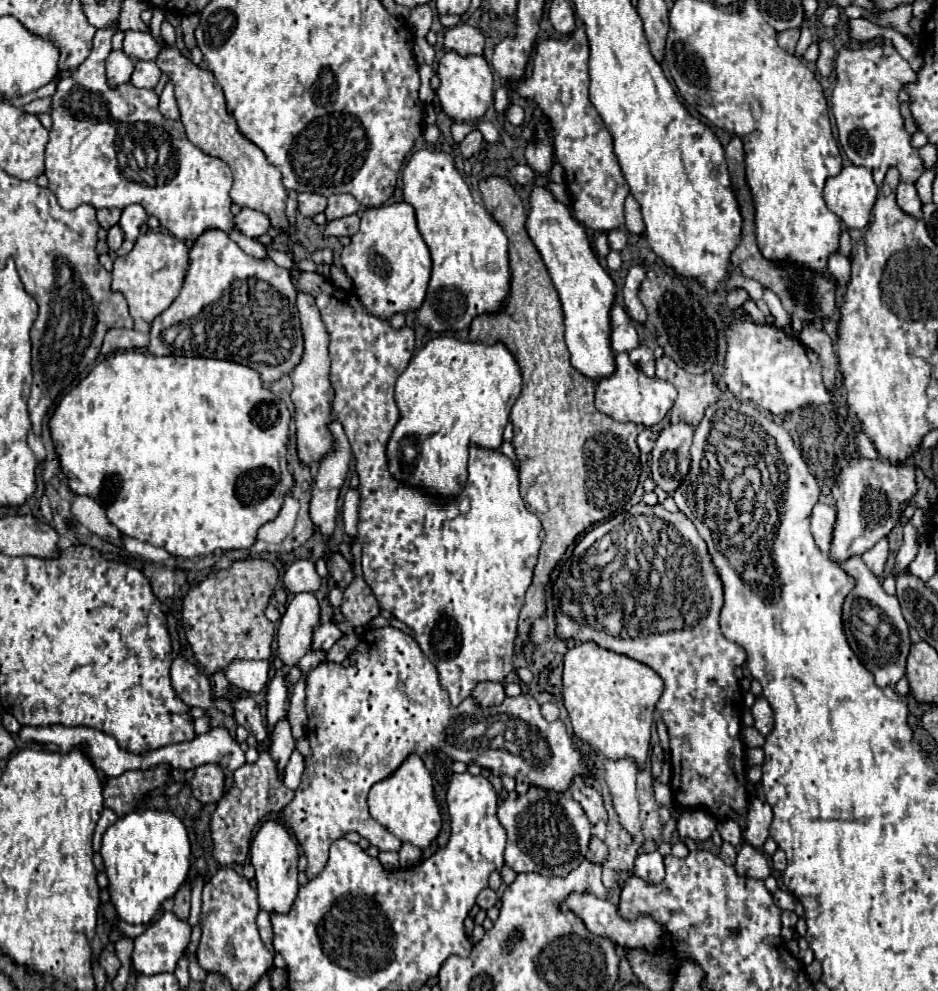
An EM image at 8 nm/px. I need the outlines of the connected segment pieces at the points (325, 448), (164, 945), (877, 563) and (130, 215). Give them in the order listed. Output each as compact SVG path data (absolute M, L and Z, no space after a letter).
M306 292L296 294L296 306L304 332L304 356L302 362L290 372L294 382L292 400L296 406L296 438L298 438L298 456L304 464L312 464L314 460L322 460L332 450L332 434L328 432L328 422L332 420L332 404L330 404L330 358L328 358L328 332L322 324L316 302Z
M164 912L148 930L134 938L134 952L132 952L132 966L140 974L158 974L158 972L174 972L176 962L182 958L186 946L190 942L190 926L182 922L172 912Z
M880 540L874 548L870 548L868 552L862 554L864 564L866 564L876 576L882 574L884 564L886 564L886 558L888 558L888 540Z
M132 204L128 206L124 212L122 212L122 218L120 218L120 226L124 230L124 236L134 242L140 234L140 226L148 220L148 214L144 212L144 208L140 204Z

